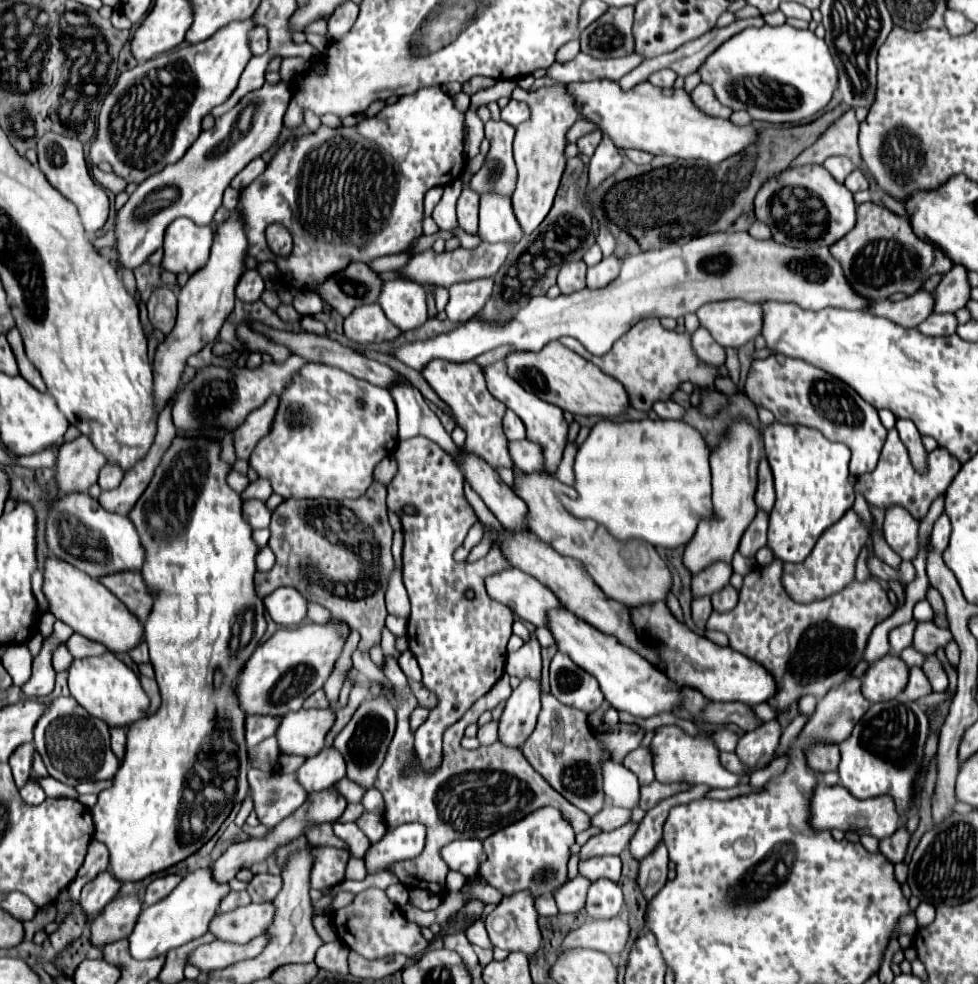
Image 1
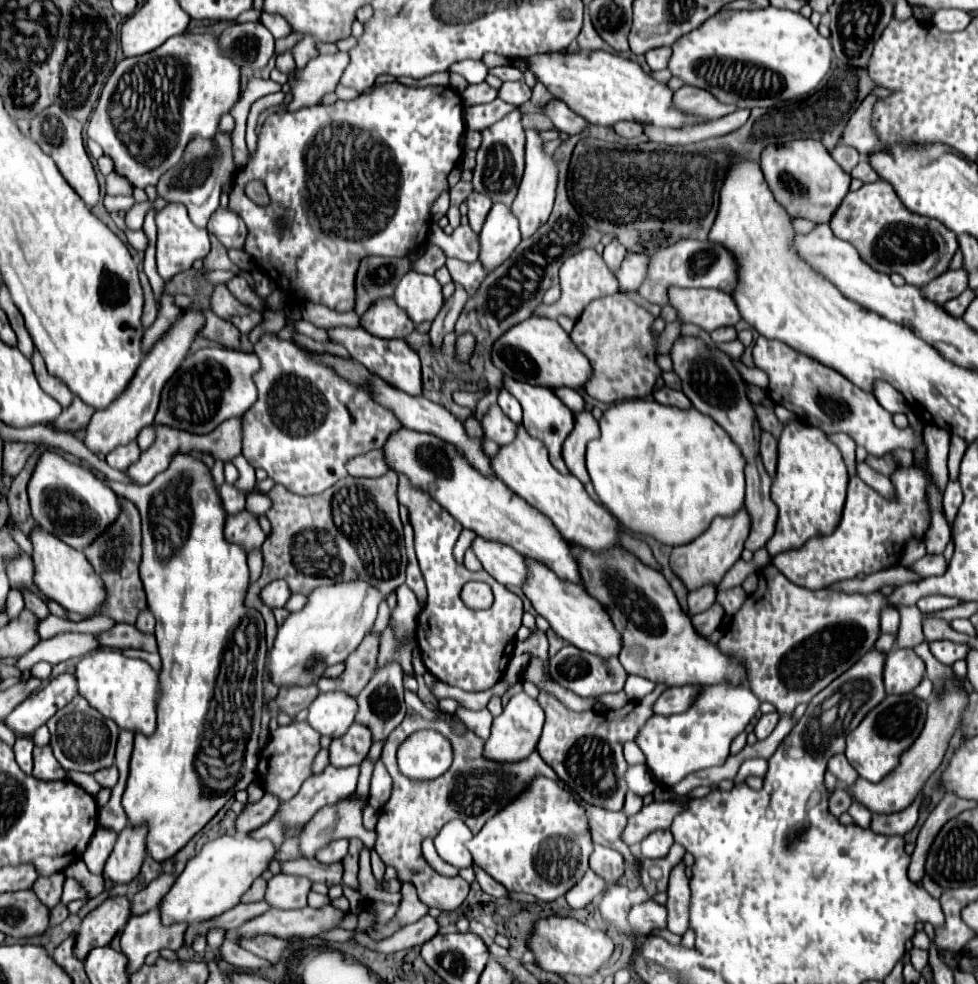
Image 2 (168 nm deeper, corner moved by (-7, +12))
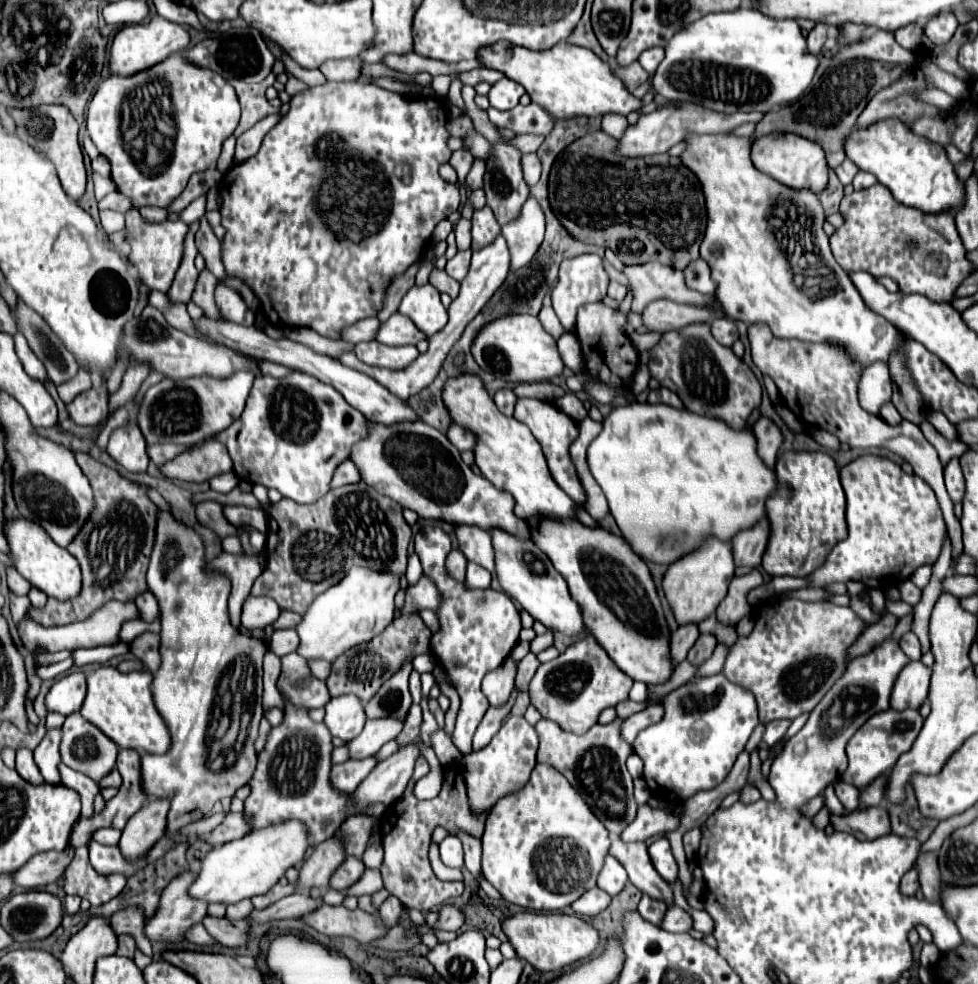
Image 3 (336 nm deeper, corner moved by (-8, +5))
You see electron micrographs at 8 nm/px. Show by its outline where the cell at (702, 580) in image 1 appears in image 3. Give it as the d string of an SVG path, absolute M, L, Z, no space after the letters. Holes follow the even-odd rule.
M687 623L687 625L681 625L677 631L673 631L673 635L671 635L671 655L673 655L675 665L679 665L687 657L687 651L691 649L691 645L695 643L697 637L699 637L697 623Z

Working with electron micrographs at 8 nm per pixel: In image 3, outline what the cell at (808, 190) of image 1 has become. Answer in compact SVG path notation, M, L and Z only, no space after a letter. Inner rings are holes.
M793 133L769 135L755 141L751 149L751 161L759 171L791 189L807 189L815 195L821 195L821 191L825 191L829 185L829 165L825 159L825 151L817 143Z

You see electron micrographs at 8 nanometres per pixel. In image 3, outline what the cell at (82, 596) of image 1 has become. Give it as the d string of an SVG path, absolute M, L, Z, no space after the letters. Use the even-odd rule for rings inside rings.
M13 519L5 523L5 535L11 547L11 561L15 563L15 569L39 591L43 591L47 597L55 597L59 601L69 601L71 597L77 597L81 589L81 567L77 559L63 547L55 545L51 537L47 537L45 529L33 521Z

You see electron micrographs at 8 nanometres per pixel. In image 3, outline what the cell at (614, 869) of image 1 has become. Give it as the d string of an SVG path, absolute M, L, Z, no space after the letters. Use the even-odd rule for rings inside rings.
M607 855L605 863L603 863L603 869L601 869L599 877L597 877L597 885L603 891L607 891L611 897L615 897L617 893L623 891L625 883L627 883L627 873L625 873L623 865L615 857Z

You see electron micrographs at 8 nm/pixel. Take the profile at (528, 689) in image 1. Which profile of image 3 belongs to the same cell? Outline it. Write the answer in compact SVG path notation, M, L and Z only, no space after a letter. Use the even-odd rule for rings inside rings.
M509 717L487 747L465 755L461 767L467 781L471 809L477 809L477 813L483 809L487 811L495 805L497 799L521 789L529 781L529 775L537 763L535 761L537 745L539 737L535 727L529 725L525 717Z

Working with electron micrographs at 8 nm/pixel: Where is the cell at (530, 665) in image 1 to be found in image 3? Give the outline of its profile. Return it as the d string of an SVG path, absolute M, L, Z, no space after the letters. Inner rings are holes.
M617 717L609 725L593 725L585 735L575 735L559 729L555 721L551 719L539 719L535 725L539 735L539 751L537 751L537 763L551 765L559 769L567 781L585 797L589 809L599 817L599 821L607 827L607 831L617 837L621 831L635 819L637 815L637 803L633 797L633 781L625 767L625 759L633 753L633 747L623 741L623 735L619 733L619 725L623 723L621 717Z

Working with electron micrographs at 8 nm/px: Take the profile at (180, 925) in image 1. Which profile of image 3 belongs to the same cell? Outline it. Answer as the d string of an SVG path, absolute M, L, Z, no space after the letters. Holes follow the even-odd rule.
M285 821L277 827L255 829L243 839L229 841L211 849L201 859L199 871L189 887L189 895L193 899L205 901L207 905L233 905L243 899L267 893L285 875L289 867L295 867L303 859L307 847L307 829L299 821Z

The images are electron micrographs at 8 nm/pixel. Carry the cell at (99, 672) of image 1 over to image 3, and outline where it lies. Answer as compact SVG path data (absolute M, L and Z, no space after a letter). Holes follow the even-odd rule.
M97 667L87 673L87 697L81 707L81 715L97 725L107 737L111 737L123 749L137 749L147 753L165 753L169 749L169 731L165 721L155 709L151 697L149 671L121 673L117 667Z

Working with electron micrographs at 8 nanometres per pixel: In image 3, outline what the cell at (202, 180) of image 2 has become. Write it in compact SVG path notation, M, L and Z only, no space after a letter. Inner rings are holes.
M203 215L199 219L199 229L195 233L195 243L197 243L197 249L199 253L205 257L205 263L207 263L207 269L217 277L217 279L229 279L231 275L227 275L223 263L221 263L221 243L219 239L215 237L207 217Z

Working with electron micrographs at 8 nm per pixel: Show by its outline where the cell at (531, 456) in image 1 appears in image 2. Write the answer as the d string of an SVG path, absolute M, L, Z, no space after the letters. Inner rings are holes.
M496 404L488 408L484 418L480 420L480 426L482 426L484 438L494 440L500 446L510 444L516 434L516 424L510 418L506 418L506 414L502 414L502 410Z

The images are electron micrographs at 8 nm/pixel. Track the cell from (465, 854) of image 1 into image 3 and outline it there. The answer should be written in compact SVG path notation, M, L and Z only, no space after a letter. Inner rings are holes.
M453 835L445 837L439 843L439 853L441 853L441 861L447 867L455 867L455 869L463 867L463 845L459 837L453 837Z

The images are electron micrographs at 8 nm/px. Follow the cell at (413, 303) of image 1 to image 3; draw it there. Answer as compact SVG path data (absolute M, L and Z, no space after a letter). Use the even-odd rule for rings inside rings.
M413 285L399 305L399 313L407 315L427 337L447 325L447 309L439 299L439 291L427 285Z

